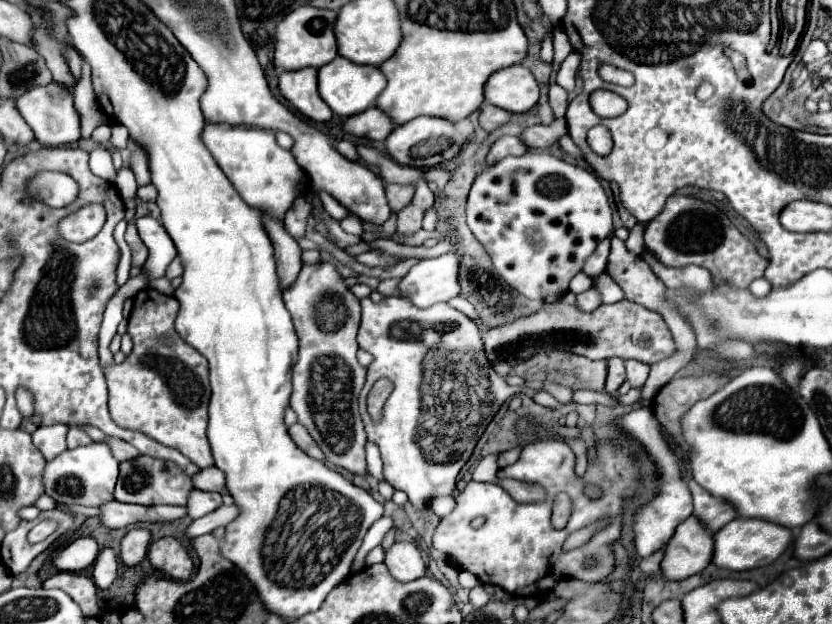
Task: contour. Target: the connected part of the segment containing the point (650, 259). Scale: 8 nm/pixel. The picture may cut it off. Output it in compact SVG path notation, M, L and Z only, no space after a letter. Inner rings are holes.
M644 251L642 259L652 267L655 275L665 284L666 287L672 289L687 288L692 289L694 293L700 294L706 289L712 289L712 275L708 273L708 269L704 267L682 267L682 269L674 269L667 267L661 261L658 261L650 251Z

